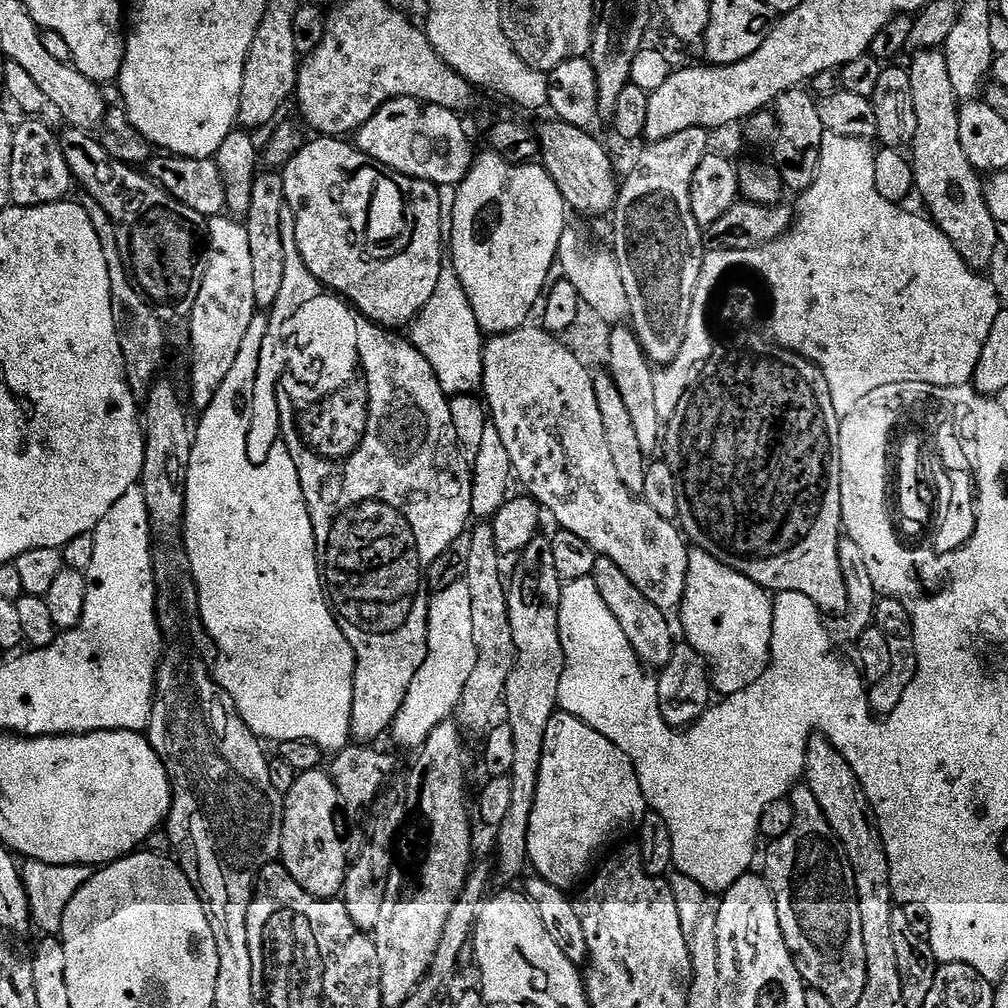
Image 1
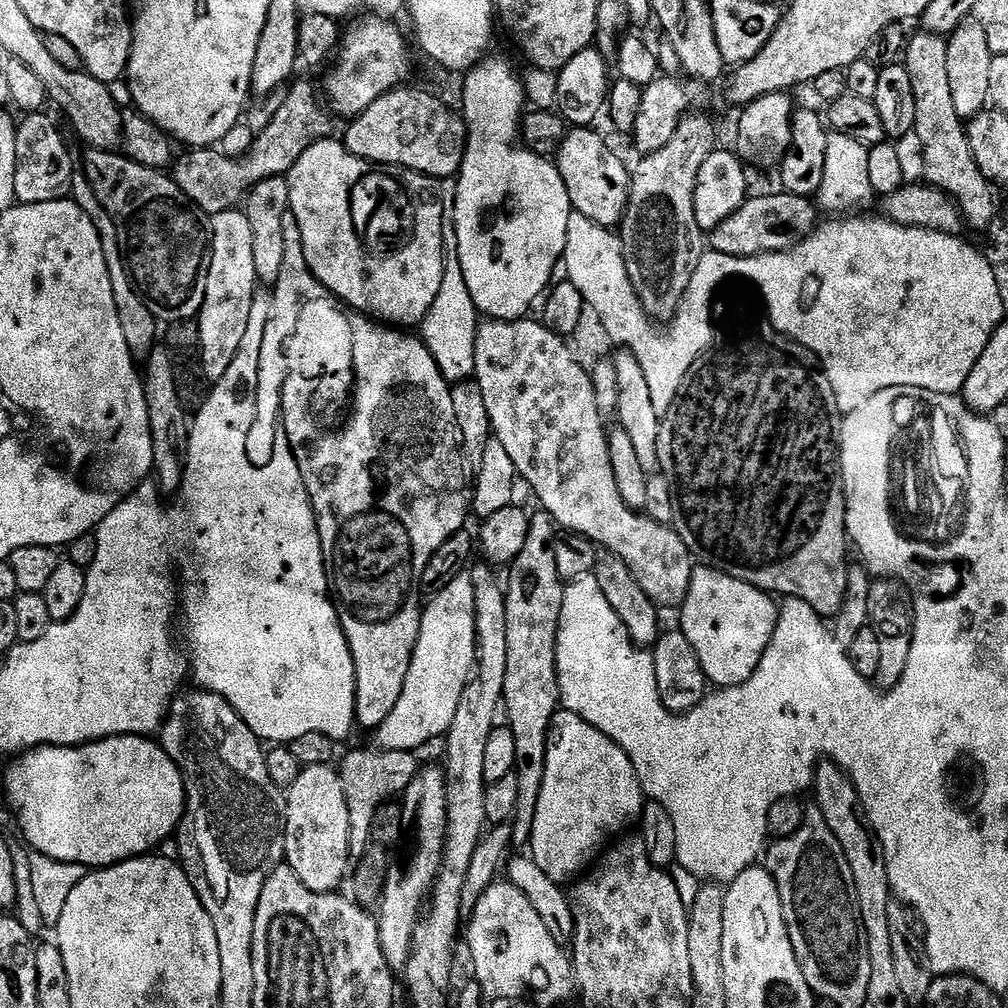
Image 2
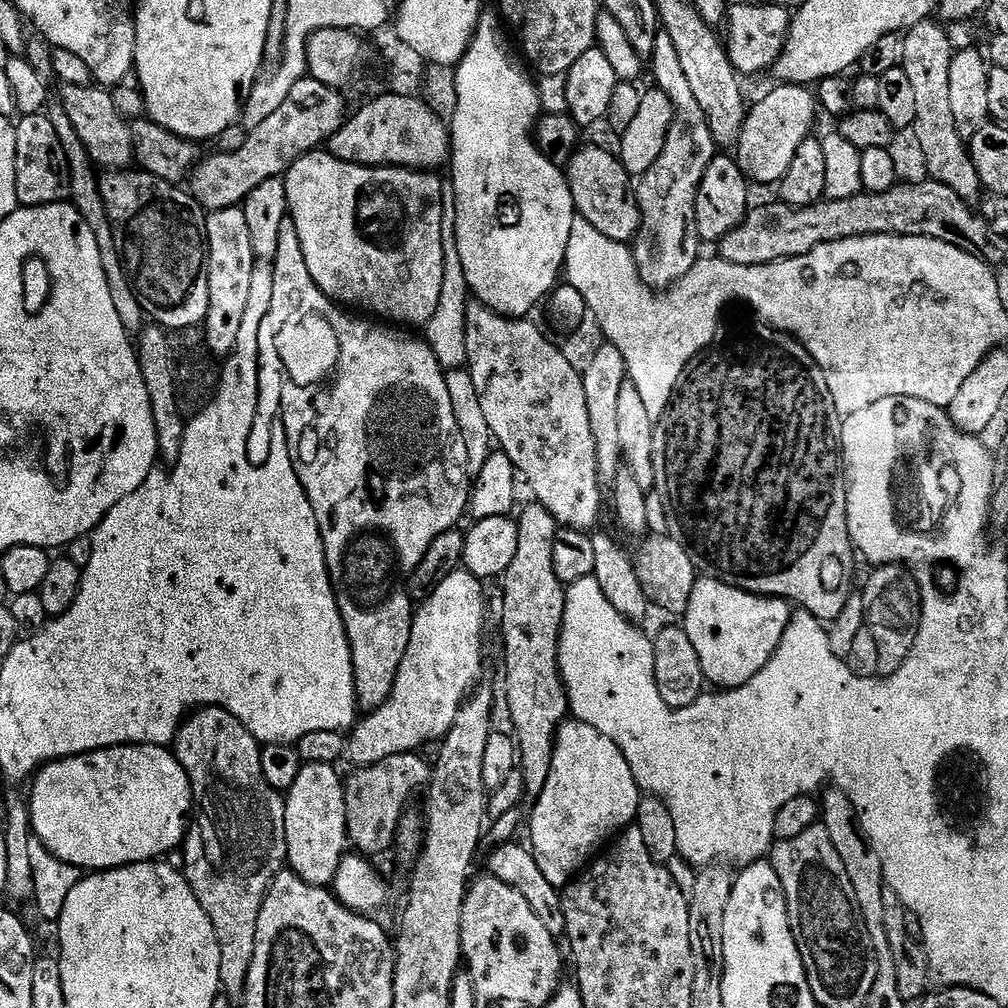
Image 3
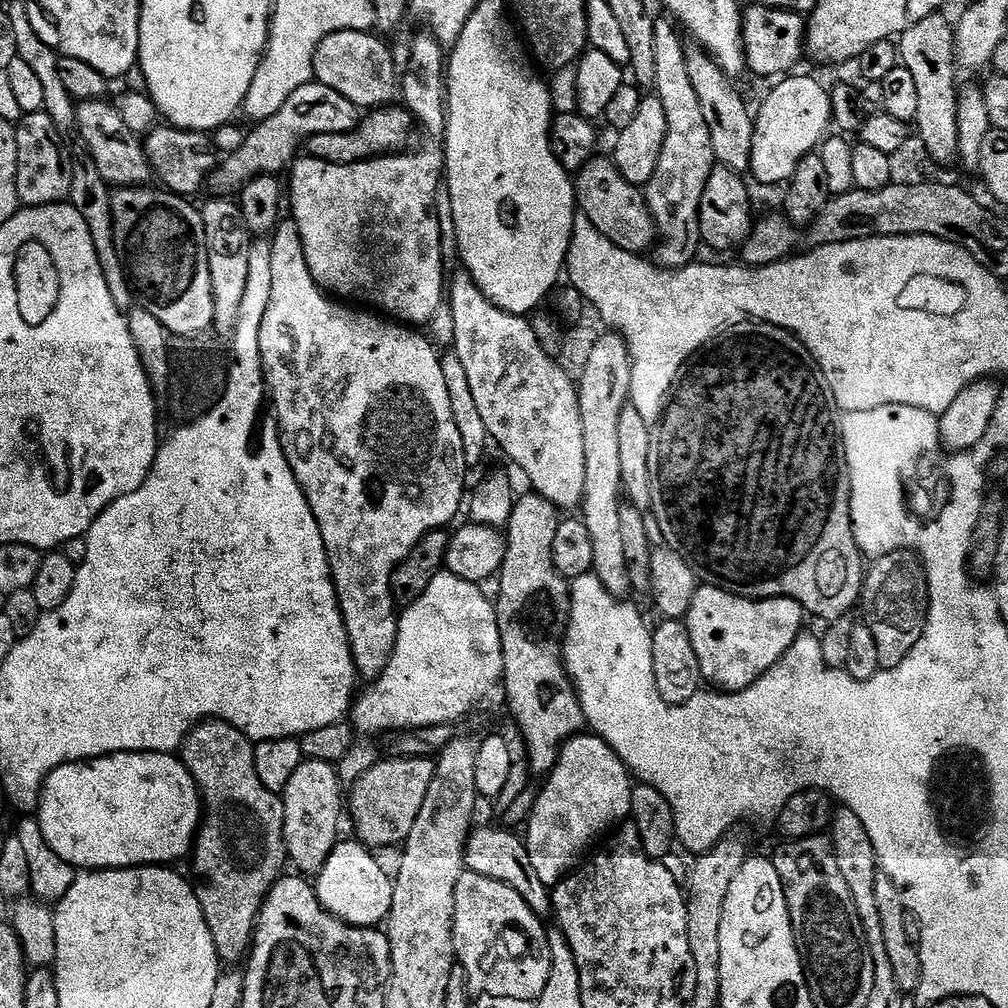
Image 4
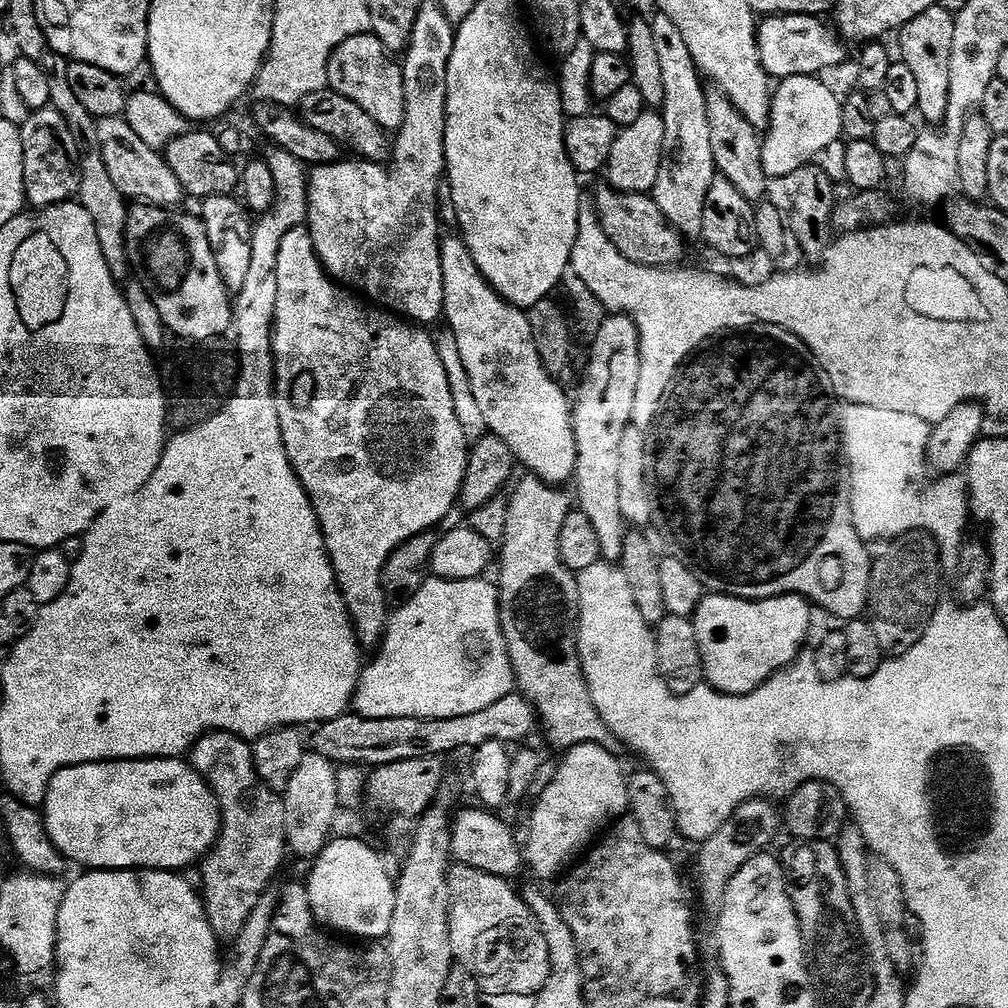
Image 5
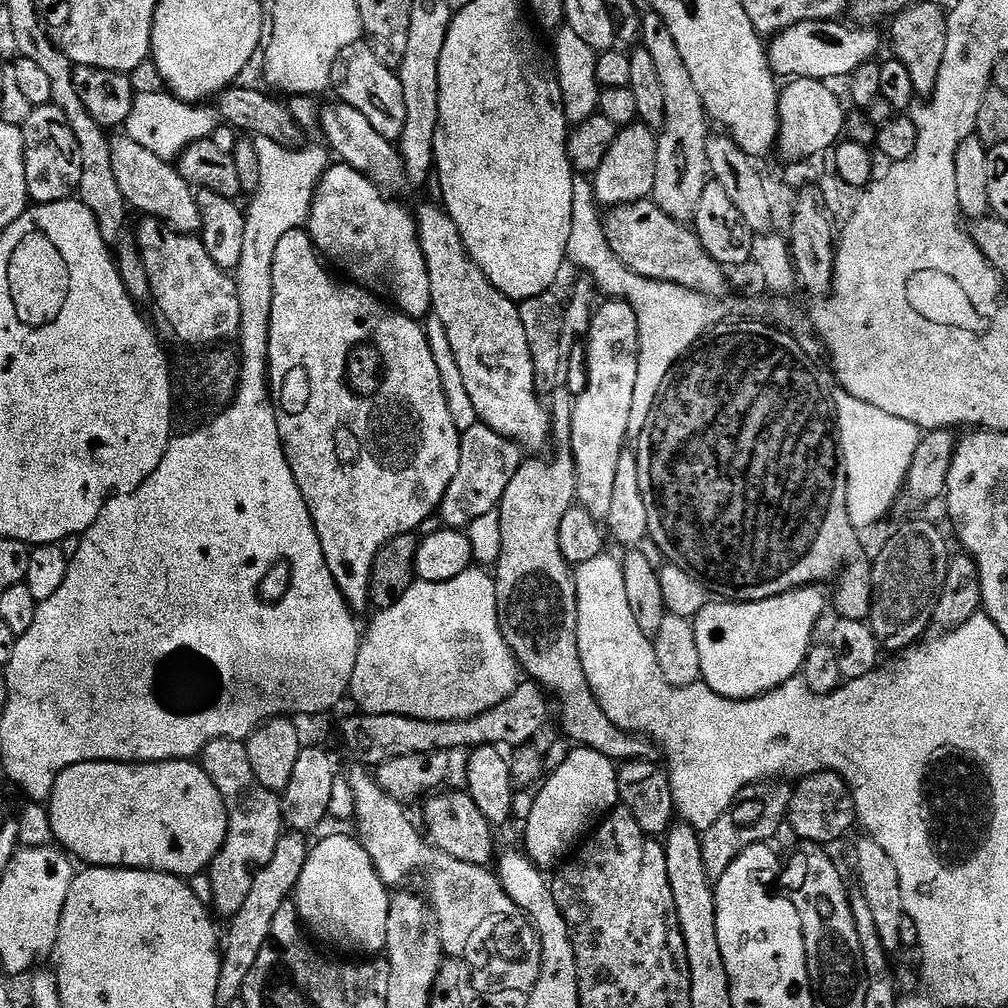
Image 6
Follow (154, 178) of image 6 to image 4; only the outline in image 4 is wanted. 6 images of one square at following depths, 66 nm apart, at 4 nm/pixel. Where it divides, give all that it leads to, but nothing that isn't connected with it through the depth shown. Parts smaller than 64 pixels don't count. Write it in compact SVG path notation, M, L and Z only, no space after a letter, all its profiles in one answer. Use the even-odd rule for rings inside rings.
M107 99L82 100L76 106L76 128L80 131L80 139L87 155L92 157L94 166L98 166L98 174L116 188L134 188L144 186L153 179L152 167L148 164L148 156L144 153L141 137L126 122L122 122L122 114L118 114L116 104Z

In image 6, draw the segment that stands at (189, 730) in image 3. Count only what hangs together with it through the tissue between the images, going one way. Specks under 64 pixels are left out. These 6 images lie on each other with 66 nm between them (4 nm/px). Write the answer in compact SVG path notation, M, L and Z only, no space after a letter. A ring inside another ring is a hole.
M211 740L204 747L202 767L217 790L223 794L224 805L228 808L228 839L220 853L212 859L210 873L212 872L211 907L217 917L231 918L242 910L257 871L266 867L274 858L280 837L286 832L284 809L277 793L263 791L256 783L245 741Z

